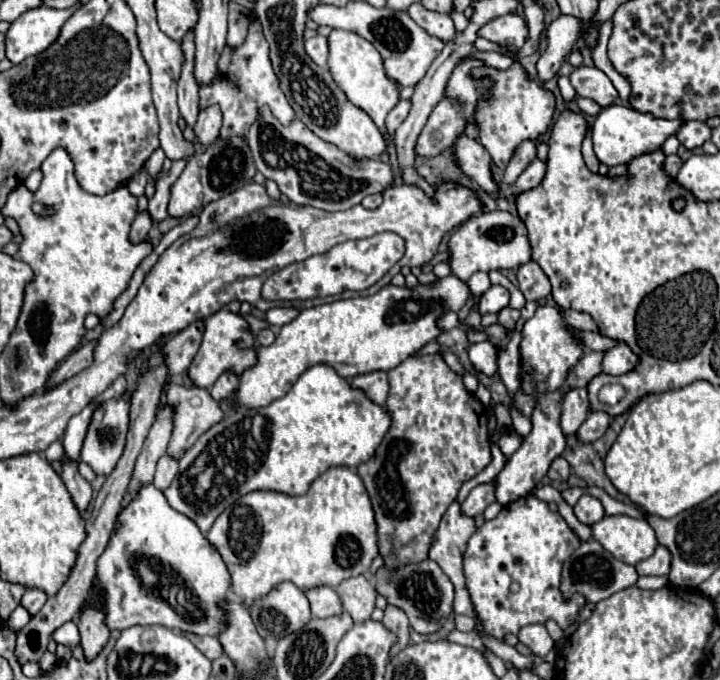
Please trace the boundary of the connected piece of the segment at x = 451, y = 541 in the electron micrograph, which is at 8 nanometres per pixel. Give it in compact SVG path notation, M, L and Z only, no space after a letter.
M454 501L448 507L446 515L442 517L442 525L436 533L436 541L430 547L430 559L444 569L444 573L450 577L450 581L456 587L454 613L470 615L476 619L468 591L464 589L464 575L462 575L462 555L474 531L476 531L474 519L464 515L460 509L460 503Z

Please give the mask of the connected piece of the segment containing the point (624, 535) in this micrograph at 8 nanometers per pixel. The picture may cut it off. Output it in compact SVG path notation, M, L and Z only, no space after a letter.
M628 515L600 519L592 525L592 537L618 561L628 565L648 559L658 547L654 529L644 519L632 519Z

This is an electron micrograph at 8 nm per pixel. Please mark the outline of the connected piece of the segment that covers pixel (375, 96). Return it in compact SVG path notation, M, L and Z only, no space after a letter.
M342 29L332 30L330 37L328 37L328 47L330 47L328 67L330 67L330 73L332 73L334 81L338 83L338 87L346 93L346 97L356 107L360 107L362 111L366 111L370 115L370 119L376 123L378 131L382 133L384 141L388 143L390 135L386 131L384 121L386 121L386 115L400 101L400 87L398 87L398 83L394 79L390 79L386 75L384 61L380 57L380 53L364 37L360 37L355 33L348 33L348 31Z

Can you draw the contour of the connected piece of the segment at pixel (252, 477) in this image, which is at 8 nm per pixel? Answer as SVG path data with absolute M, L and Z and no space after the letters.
M314 365L300 375L300 379L284 397L260 409L240 407L238 411L234 411L232 417L228 415L218 425L210 427L184 453L178 475L174 477L172 485L162 493L172 509L192 519L198 525L200 533L206 535L214 519L244 493L266 489L288 495L304 495L310 489L312 481L320 477L328 467L358 467L360 461L368 461L376 453L386 431L390 429L390 423L392 417L386 407L370 401L362 389L352 387L330 365Z

